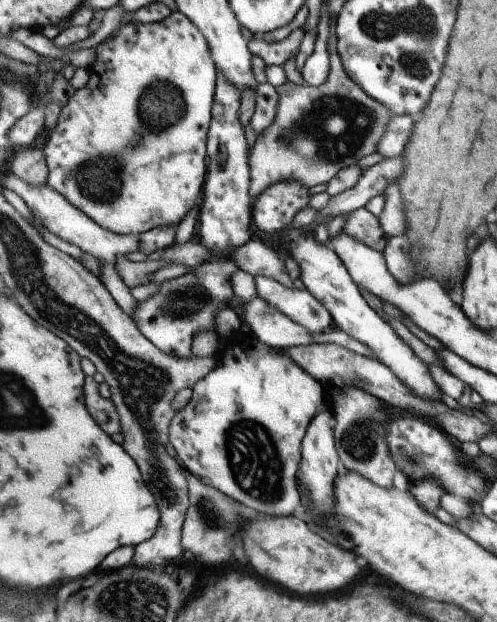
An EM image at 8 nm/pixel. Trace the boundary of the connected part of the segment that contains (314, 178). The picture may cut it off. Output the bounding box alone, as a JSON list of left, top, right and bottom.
[249,36,392,201]

